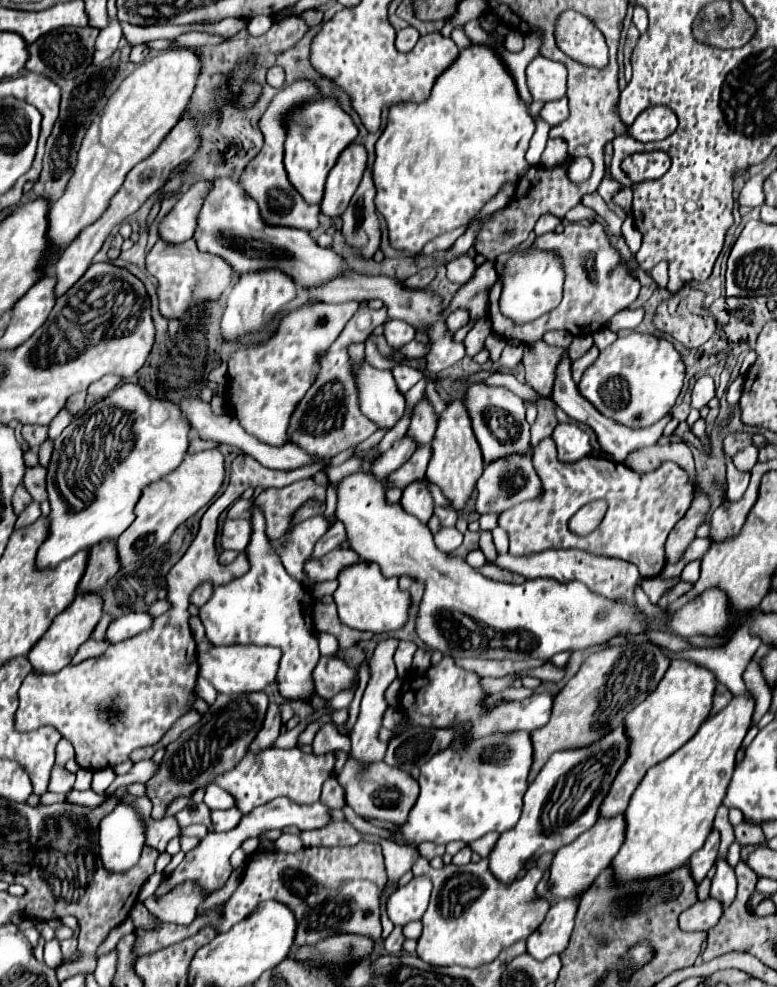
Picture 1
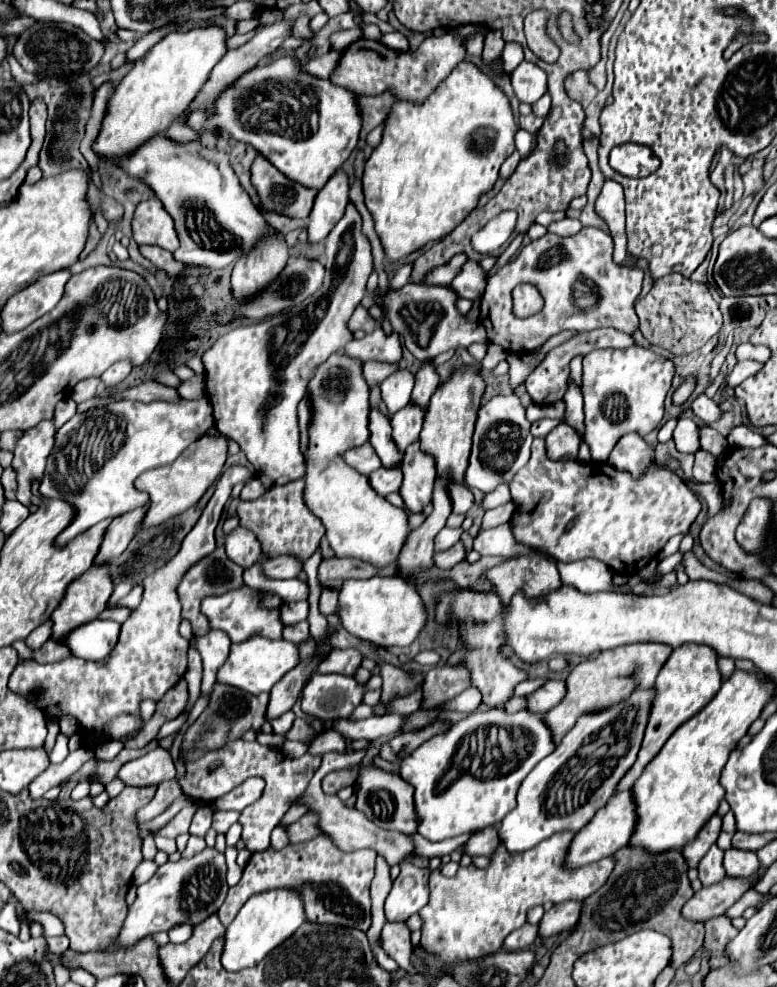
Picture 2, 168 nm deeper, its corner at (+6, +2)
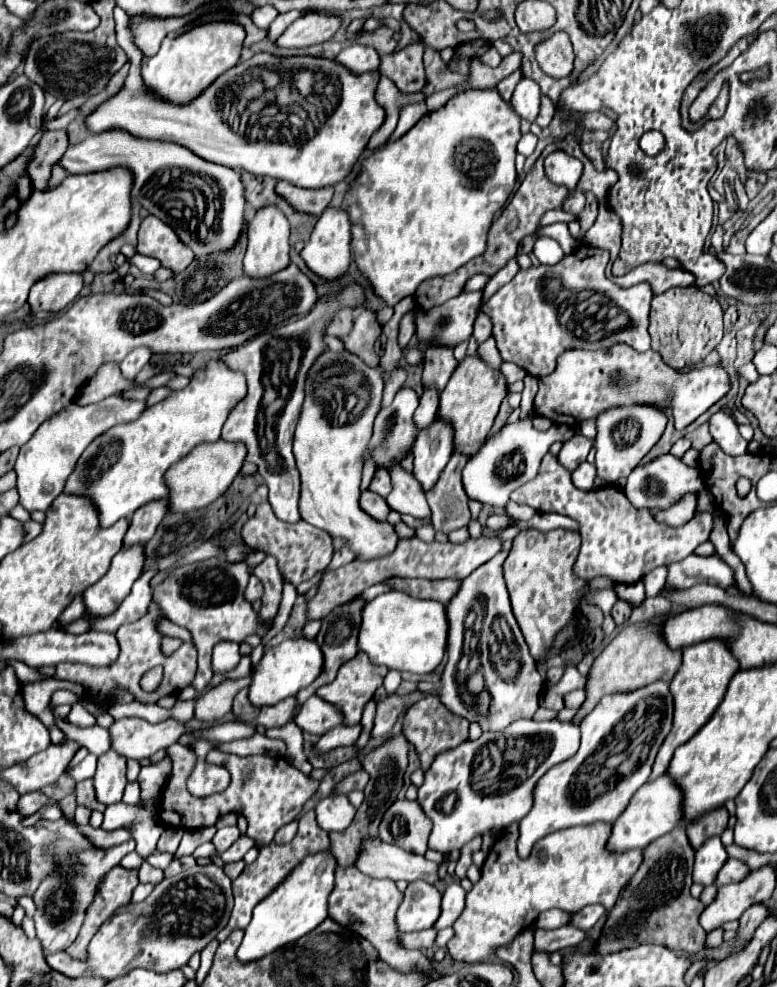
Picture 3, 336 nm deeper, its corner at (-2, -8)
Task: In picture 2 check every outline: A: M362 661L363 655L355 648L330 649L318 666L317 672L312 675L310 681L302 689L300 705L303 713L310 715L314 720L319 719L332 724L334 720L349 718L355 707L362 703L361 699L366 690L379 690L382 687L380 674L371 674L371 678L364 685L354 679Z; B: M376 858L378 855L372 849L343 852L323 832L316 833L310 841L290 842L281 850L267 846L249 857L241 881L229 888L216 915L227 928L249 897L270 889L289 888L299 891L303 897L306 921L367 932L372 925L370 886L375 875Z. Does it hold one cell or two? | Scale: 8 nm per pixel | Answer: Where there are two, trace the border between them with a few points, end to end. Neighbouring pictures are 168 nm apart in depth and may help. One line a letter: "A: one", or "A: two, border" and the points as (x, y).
A: two, border (315, 672), (339, 673), (354, 677)
B: one

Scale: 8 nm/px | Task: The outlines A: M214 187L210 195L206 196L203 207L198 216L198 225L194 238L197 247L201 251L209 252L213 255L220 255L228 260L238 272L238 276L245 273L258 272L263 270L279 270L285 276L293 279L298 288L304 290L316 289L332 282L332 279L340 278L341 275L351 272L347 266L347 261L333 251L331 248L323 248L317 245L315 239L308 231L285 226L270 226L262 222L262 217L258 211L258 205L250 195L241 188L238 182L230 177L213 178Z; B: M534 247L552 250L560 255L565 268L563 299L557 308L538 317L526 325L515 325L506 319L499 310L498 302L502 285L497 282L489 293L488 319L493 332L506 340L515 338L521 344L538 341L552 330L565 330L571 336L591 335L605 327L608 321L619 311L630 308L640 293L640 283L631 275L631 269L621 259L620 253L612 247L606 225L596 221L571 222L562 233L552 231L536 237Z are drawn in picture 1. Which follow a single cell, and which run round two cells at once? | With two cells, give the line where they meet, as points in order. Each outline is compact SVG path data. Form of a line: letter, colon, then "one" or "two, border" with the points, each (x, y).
A: one
B: one

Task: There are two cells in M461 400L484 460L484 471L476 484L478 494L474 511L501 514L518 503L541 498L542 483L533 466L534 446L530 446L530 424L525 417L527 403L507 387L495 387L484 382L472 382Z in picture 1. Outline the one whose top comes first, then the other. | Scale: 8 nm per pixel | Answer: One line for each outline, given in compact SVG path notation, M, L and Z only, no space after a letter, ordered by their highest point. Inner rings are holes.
M472 382L462 397L477 442L481 447L484 464L513 452L526 452L530 446L530 424L526 421L526 405L521 397L507 387Z
M529 446L526 452L513 452L484 464L484 471L476 484L478 494L474 511L479 514L501 514L518 503L541 498L542 483L533 466L533 450L534 446Z

